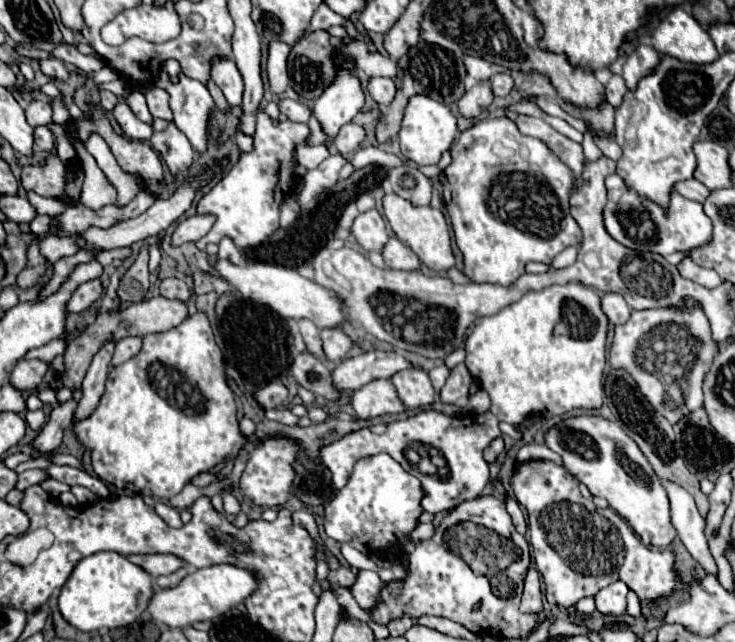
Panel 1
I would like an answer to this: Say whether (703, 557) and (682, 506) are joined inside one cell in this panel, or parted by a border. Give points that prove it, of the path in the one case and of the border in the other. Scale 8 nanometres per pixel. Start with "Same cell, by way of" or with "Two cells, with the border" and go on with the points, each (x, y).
Same cell, by way of (691, 529)

